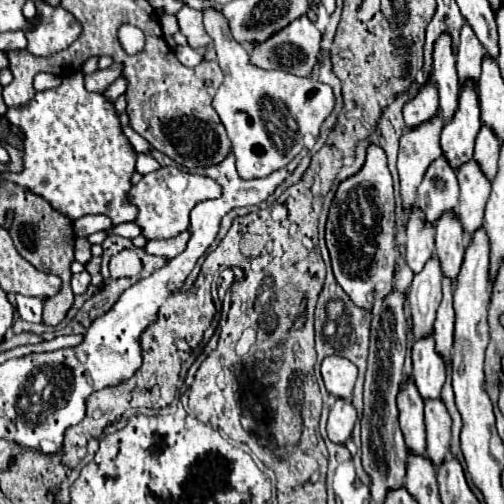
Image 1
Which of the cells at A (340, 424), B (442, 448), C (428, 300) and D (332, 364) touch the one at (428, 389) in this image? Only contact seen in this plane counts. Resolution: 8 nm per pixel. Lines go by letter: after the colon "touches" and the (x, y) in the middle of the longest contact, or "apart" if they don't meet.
A: apart
B: touches (432, 400)
C: touches (422, 337)
D: apart

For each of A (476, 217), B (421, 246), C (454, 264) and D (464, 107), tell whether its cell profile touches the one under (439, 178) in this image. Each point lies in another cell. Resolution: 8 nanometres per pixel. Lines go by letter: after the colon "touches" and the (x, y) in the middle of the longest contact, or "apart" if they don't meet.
A: touches (458, 191)
B: touches (422, 218)
C: touches (444, 216)
D: touches (448, 163)

